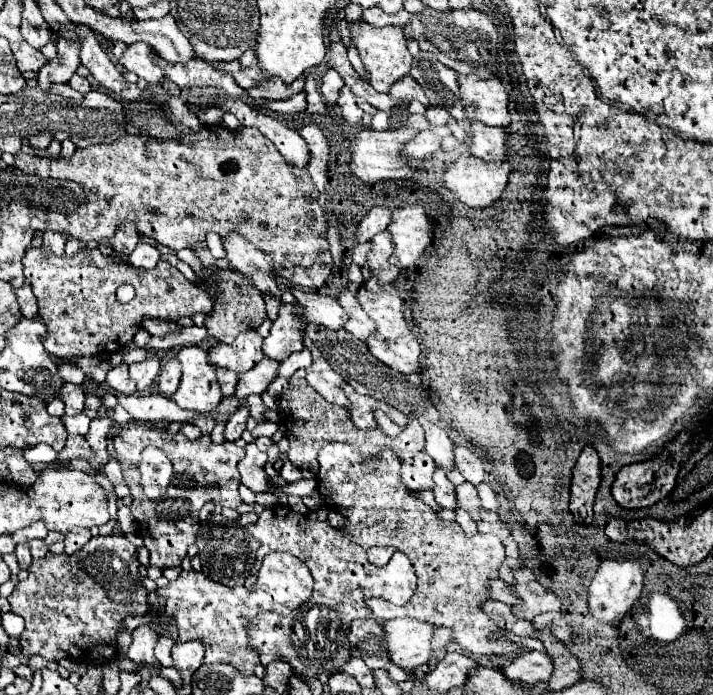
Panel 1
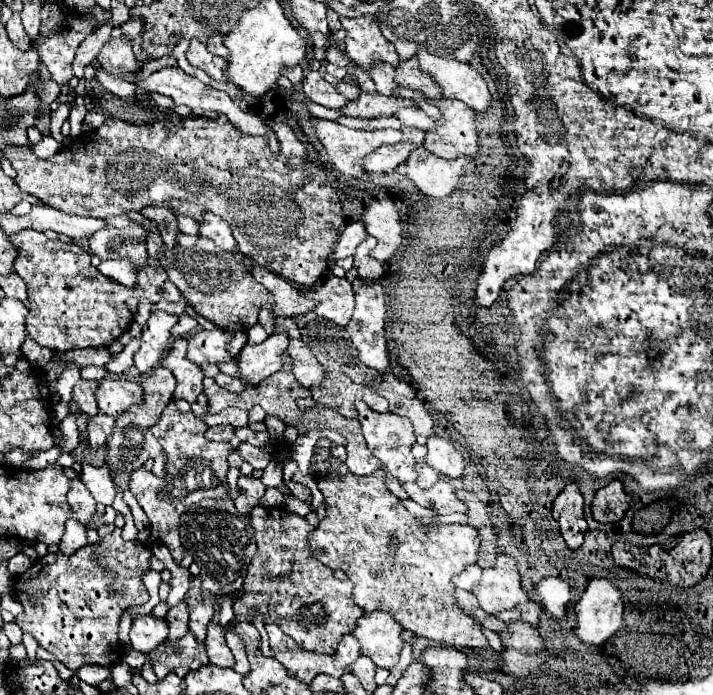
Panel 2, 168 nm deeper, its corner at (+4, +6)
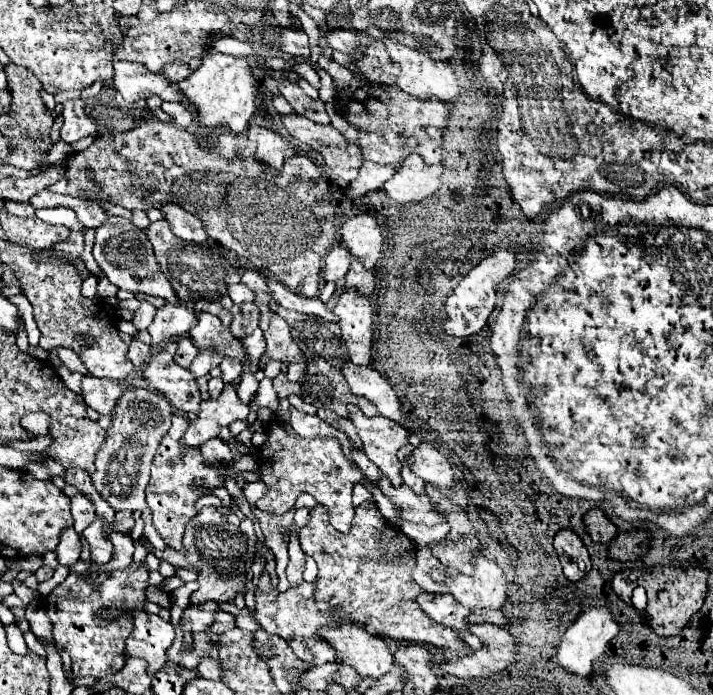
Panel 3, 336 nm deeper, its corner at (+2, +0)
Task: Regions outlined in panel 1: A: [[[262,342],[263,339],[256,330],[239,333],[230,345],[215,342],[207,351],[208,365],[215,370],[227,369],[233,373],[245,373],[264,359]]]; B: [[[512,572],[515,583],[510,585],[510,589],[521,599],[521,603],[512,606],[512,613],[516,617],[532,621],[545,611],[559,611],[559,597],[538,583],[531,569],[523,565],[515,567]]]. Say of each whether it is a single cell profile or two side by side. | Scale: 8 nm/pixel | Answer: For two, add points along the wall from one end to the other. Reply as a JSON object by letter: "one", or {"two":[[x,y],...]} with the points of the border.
{"A":"one","B":"one"}

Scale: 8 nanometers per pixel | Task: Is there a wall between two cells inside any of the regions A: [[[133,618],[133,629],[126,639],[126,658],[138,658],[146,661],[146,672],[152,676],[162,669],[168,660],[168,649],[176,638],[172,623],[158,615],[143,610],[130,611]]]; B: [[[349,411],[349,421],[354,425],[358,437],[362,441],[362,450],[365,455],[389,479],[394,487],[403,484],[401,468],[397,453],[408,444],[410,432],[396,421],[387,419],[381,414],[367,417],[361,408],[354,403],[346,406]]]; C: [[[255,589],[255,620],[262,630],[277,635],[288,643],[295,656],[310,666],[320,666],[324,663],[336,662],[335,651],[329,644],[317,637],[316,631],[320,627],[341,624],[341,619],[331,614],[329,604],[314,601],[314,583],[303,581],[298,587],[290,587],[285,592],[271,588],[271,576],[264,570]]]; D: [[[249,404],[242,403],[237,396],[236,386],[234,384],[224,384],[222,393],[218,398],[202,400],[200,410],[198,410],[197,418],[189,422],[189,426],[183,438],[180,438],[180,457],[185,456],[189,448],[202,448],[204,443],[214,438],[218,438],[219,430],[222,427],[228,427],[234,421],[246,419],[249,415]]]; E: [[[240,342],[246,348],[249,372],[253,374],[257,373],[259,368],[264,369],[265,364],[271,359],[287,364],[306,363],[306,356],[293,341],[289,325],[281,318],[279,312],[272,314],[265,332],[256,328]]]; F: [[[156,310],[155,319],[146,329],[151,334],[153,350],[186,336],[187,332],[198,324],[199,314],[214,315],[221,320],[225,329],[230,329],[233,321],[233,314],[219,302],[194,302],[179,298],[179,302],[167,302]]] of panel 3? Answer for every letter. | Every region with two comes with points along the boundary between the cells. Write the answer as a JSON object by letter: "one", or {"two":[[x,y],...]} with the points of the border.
{"A":"one","B":"one","C":"one","D":"one","E":{"two":[[264,332],[265,346],[258,360],[260,367]]},"F":"one"}

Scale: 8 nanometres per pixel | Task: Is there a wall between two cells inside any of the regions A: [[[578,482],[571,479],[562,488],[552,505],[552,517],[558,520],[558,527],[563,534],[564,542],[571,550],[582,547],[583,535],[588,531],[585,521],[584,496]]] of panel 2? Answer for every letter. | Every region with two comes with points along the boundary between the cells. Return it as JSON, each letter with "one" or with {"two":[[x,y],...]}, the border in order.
{"A":"one"}

